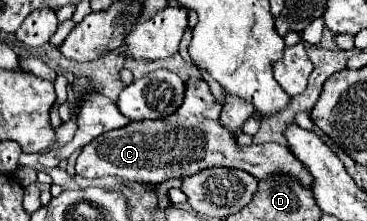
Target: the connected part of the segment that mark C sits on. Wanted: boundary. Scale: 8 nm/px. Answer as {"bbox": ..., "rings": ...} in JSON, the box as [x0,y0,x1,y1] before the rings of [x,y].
{"bbox":[76,77,314,191],"rings":[[[190,77],[186,81],[182,105],[166,119],[154,121],[130,121],[128,125],[102,133],[92,143],[88,143],[76,161],[76,173],[82,177],[122,177],[136,183],[158,185],[174,177],[190,177],[202,169],[210,167],[232,167],[242,169],[256,179],[270,179],[272,175],[290,175],[296,183],[312,191],[314,179],[310,171],[294,159],[288,147],[278,143],[238,147],[234,135],[226,131],[220,123],[220,103],[208,89],[208,83],[200,77]]]}

